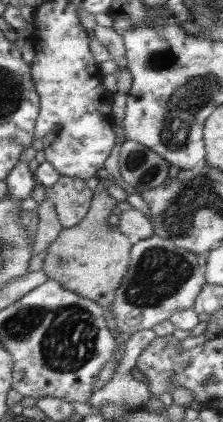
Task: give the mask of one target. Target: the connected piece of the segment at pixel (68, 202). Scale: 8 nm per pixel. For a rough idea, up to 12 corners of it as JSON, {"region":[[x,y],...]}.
{"region":[[61,176],[45,187],[62,227],[90,211],[93,191],[82,178]]}

